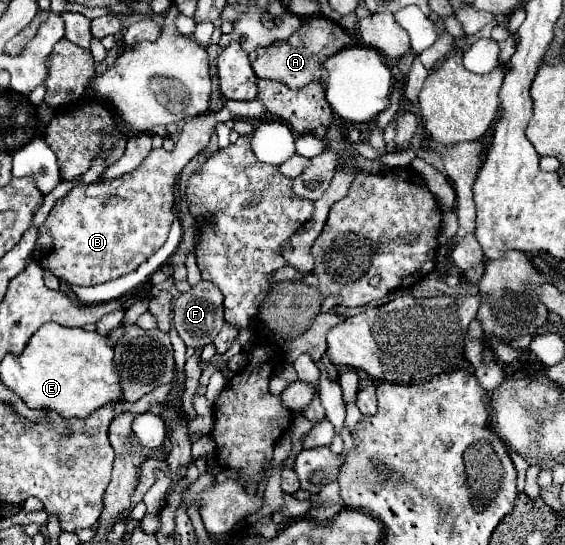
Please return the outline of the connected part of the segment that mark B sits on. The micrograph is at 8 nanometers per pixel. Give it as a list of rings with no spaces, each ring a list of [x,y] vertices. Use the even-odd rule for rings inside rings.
[[[258,99],[226,101],[216,115],[210,113],[188,119],[180,129],[174,151],[152,149],[138,169],[118,179],[104,179],[92,185],[74,181],[74,187],[58,199],[38,229],[38,233],[48,231],[52,235],[52,251],[40,259],[40,267],[70,285],[98,285],[138,269],[140,263],[166,243],[174,221],[176,179],[188,161],[208,147],[216,123],[226,123],[236,117],[260,119],[262,113],[266,111]]]

